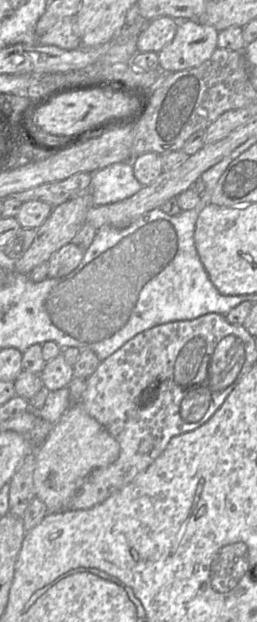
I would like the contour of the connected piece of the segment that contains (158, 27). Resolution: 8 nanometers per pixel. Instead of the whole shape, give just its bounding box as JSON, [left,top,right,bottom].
[137,16,178,53]

